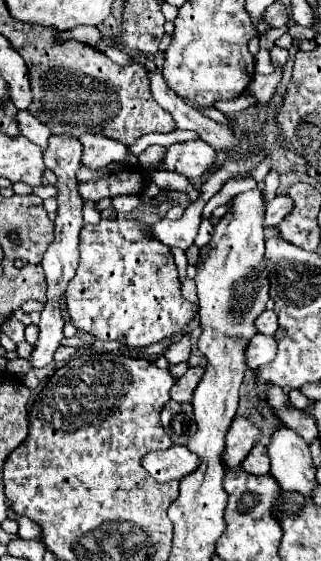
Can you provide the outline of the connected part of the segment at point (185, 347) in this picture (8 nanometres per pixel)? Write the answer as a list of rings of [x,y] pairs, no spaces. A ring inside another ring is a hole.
[[[185,335],[181,341],[173,343],[173,345],[165,351],[165,359],[169,361],[169,365],[185,363],[185,361],[189,359],[189,353],[191,353],[191,337]]]

